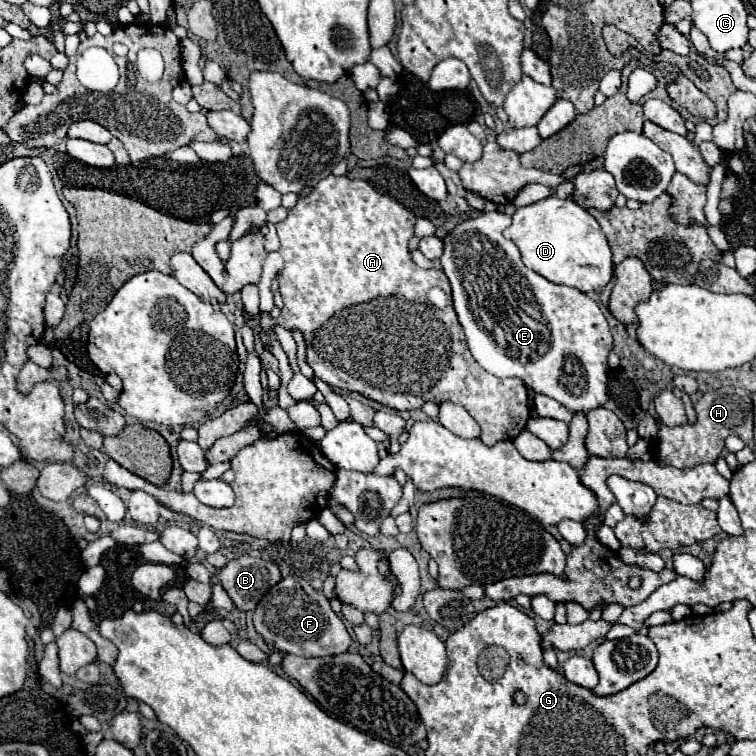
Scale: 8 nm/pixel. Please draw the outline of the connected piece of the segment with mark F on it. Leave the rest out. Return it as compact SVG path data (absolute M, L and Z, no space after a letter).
M283 578L273 586L257 604L253 612L253 626L257 634L267 642L275 644L279 652L303 656L303 658L319 658L319 656L335 656L343 654L351 646L351 636L343 624L343 620L331 610L329 600L321 590L315 590L303 578Z

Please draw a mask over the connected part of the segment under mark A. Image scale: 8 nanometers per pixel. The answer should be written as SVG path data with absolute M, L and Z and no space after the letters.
M329 174L327 178L323 178L309 196L299 198L299 202L295 204L295 208L289 210L287 218L283 222L277 224L277 234L281 238L281 248L279 254L285 260L285 268L279 272L277 282L279 282L279 292L283 296L283 310L279 318L271 318L269 314L261 314L259 322L263 326L263 330L273 330L275 324L285 326L287 330L291 328L299 328L305 334L305 344L307 344L307 362L309 366L315 370L315 376L321 378L323 382L327 382L331 388L339 388L339 390L349 390L349 392L359 392L375 402L381 402L393 410L415 410L421 408L425 402L435 402L441 404L445 400L455 402L459 406L463 406L481 426L481 440L485 444L495 444L499 440L513 440L517 434L521 434L525 430L525 424L529 420L529 396L527 396L527 388L519 378L497 378L489 372L485 372L481 366L477 366L477 362L473 360L473 356L469 354L467 342L465 342L465 334L461 330L461 324L457 320L457 314L453 310L451 304L447 304L445 308L435 308L429 300L427 300L427 292L431 288L441 288L447 296L451 296L451 288L449 288L449 280L443 274L443 270L423 270L419 266L415 266L415 262L411 260L411 252L407 248L409 238L413 236L413 226L415 226L415 214L409 212L405 206L401 206L399 202L395 202L393 198L379 194L373 186L369 186L365 180L351 180L347 176L337 178L333 174Z

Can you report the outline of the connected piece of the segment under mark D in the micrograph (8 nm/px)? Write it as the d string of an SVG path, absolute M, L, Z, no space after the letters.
M553 194L541 202L517 208L511 226L505 228L505 238L511 238L517 244L527 268L553 284L565 284L581 292L595 292L611 280L611 248L601 226L587 210L569 198L561 200Z

